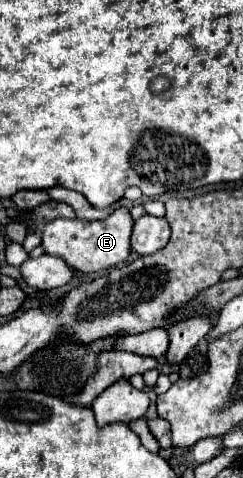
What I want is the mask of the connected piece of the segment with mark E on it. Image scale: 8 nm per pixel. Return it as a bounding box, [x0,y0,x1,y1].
[42,207,134,273]

